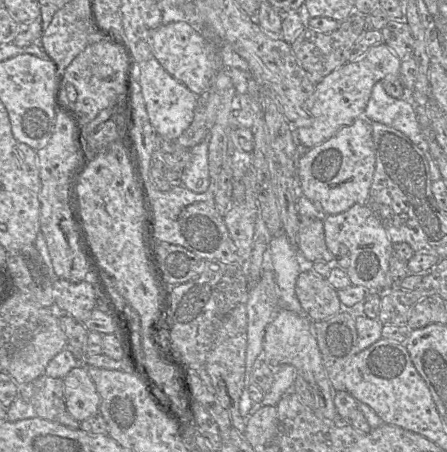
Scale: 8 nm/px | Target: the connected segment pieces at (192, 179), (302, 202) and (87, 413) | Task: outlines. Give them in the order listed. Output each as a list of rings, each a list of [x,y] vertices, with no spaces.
[[[202,141],[189,151],[190,160],[181,173],[182,185],[195,193],[203,193],[210,185],[208,142]]]
[[[304,195],[297,199],[297,250],[311,262],[335,263],[325,242],[324,211]]]
[[[85,366],[73,368],[63,382],[66,407],[74,419],[83,422],[99,413],[100,396]]]

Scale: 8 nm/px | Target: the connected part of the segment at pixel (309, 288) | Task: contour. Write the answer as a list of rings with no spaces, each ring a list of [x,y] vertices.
[[[302,271],[295,292],[305,314],[313,321],[326,320],[344,308],[335,289],[325,277],[313,271]]]

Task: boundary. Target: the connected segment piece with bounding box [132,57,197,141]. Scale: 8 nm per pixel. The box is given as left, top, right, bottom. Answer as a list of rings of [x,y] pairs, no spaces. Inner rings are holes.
[[[154,57],[142,66],[134,66],[134,68],[132,79],[137,80],[140,85],[152,127],[158,136],[175,141],[193,120],[197,95],[173,78]]]

